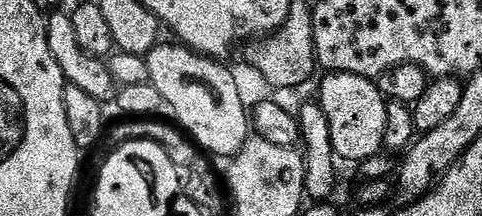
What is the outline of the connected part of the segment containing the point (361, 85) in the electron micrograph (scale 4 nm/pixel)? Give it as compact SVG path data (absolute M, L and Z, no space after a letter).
M329 73L321 83L319 106L326 114L331 145L338 160L360 165L382 154L389 103L372 78L351 73Z

